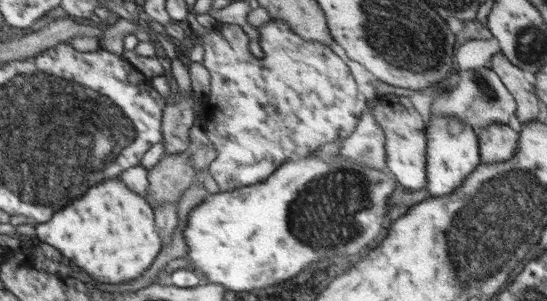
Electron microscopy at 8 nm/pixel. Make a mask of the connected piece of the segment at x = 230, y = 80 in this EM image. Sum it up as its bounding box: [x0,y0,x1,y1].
[199,19,365,192]

